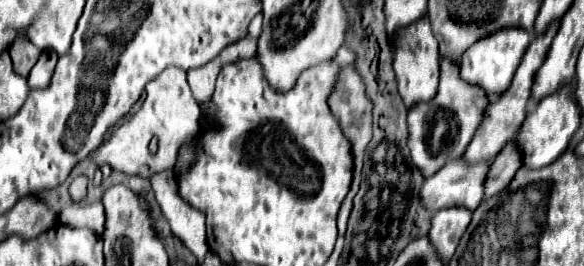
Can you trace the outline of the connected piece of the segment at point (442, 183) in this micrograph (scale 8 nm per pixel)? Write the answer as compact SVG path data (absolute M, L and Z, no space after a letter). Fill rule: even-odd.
M455 159L455 161L449 161L445 163L445 167L429 177L425 183L423 183L423 189L421 189L421 201L425 205L427 211L435 213L435 211L441 211L445 207L455 207L455 205L465 205L469 207L471 211L475 211L483 199L483 183L485 183L485 175L489 171L489 163L465 163L465 159Z

